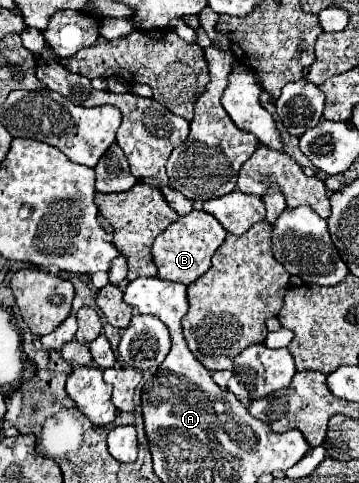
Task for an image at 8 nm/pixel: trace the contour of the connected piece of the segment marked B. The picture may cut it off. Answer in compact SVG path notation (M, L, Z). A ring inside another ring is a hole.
M194 208L188 216L178 218L162 234L156 236L152 244L152 260L158 268L158 278L190 286L202 274L206 274L206 270L210 268L210 260L218 250L218 246L224 242L224 238L226 230L222 228L222 224L218 224L218 220L208 212L204 212L202 208L198 210Z

